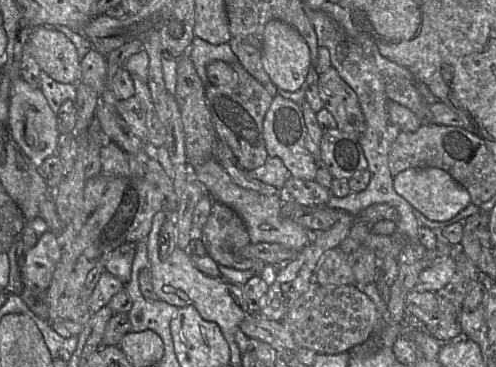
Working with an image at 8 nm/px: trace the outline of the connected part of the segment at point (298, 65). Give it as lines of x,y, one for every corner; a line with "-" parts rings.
269,21
264,29
262,65
271,82
287,92
295,92
306,85
311,65
310,49
302,35
291,25
280,21

